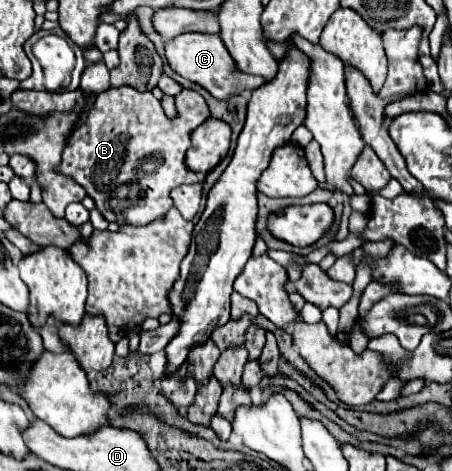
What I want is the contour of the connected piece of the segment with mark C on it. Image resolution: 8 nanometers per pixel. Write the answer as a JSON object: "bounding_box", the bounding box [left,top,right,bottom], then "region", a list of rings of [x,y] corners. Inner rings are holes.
{"bounding_box":[165,33,261,99],"region":[[[183,33],[165,43],[165,57],[167,57],[171,69],[177,75],[201,85],[215,99],[229,99],[231,95],[235,95],[241,89],[257,89],[261,85],[259,77],[243,75],[243,73],[235,71],[235,63],[231,59],[231,55],[227,53],[227,49],[225,49],[225,45],[223,45],[219,35]]]}

